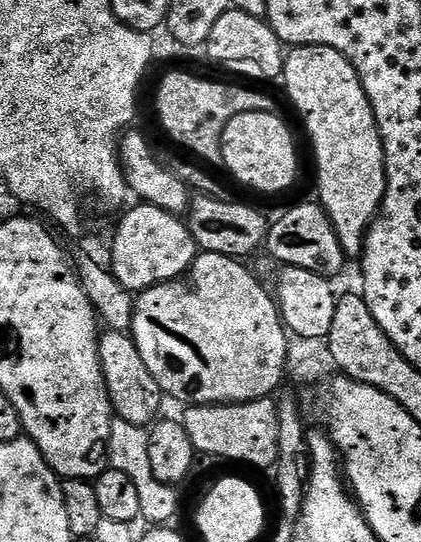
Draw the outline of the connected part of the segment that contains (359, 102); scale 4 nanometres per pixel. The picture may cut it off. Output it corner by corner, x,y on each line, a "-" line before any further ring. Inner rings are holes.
324,45
290,47
285,56
286,64
282,67
281,82
286,83
287,97
294,102
295,109
302,114
302,119
306,122
310,143
314,146
314,159
318,162
317,202
321,203
328,213
346,256
361,256
362,247
366,244
366,234
378,216
386,192
384,145
374,110
368,101
368,93
364,93
364,85
354,66
346,60
344,53
336,49

